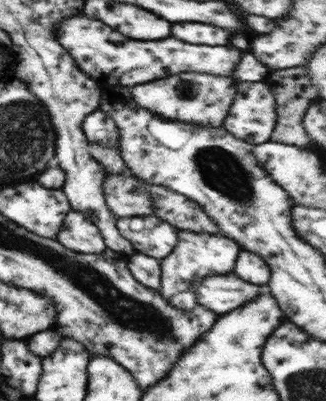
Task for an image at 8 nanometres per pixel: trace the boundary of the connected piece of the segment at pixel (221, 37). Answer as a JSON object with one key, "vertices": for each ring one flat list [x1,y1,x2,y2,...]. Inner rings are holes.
{"vertices":[[177,22,171,28,171,36,189,44,209,44,209,46,227,46,231,37,227,30,199,22]]}

